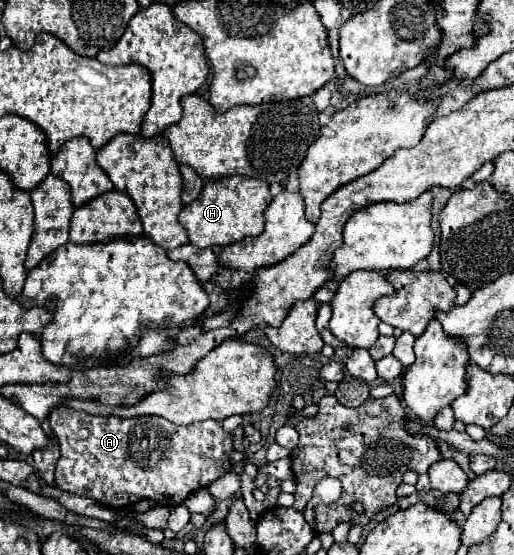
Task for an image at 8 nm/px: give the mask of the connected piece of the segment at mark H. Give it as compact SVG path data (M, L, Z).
M230 176L208 180L202 194L180 212L178 220L186 228L190 244L198 248L228 246L246 236L258 236L264 230L264 210L270 204L270 186L264 180L248 176Z

